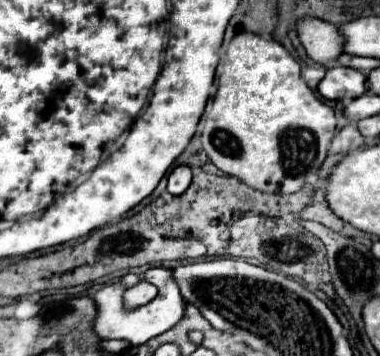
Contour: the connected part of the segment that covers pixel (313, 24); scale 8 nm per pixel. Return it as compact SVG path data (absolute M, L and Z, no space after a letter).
M300 18L296 22L296 32L306 48L308 56L324 66L334 66L336 58L342 54L342 36L338 28L320 18Z

